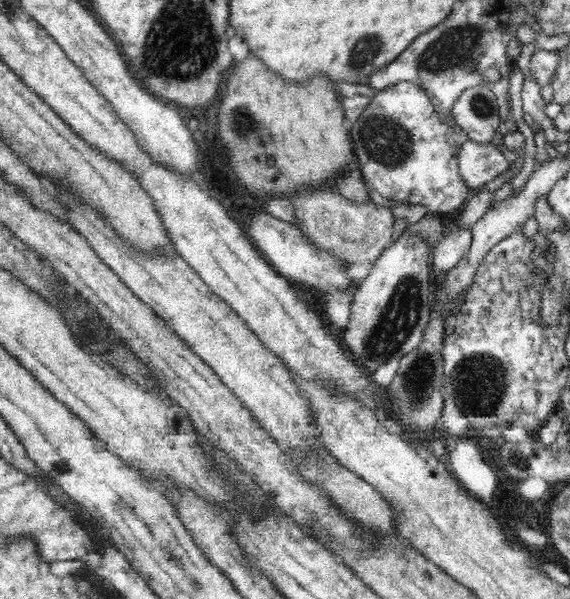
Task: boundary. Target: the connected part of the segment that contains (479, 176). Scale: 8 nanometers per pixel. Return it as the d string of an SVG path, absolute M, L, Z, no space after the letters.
M466 141L459 151L459 173L471 188L489 183L509 168L509 159L494 141L477 143Z

